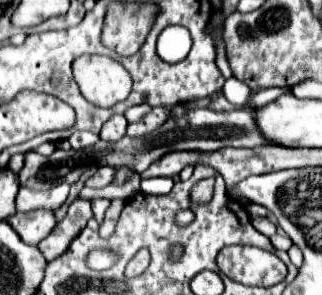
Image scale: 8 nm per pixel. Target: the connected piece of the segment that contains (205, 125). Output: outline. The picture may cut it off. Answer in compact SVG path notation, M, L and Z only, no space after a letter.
M190 108L184 116L168 118L160 128L156 128L152 134L142 138L130 138L124 136L118 142L106 142L98 140L90 148L80 150L62 150L58 148L50 156L40 156L36 152L26 154L26 164L18 174L18 180L22 186L30 186L34 190L48 190L52 186L58 186L62 182L76 184L82 176L98 170L100 166L112 166L112 168L130 168L138 174L142 174L152 162L160 160L164 154L174 150L220 150L224 146L244 146L244 148L256 148L256 146L272 146L262 130L256 124L256 116L252 110L238 108L232 112L214 112L208 108Z

